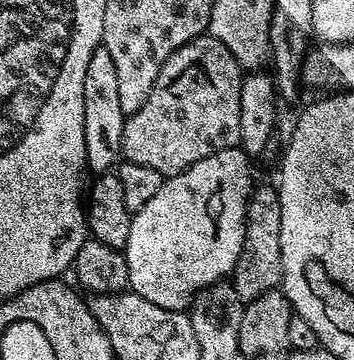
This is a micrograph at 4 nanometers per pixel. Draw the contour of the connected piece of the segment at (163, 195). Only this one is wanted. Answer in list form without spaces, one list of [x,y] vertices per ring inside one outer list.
[[[233,146],[217,150],[204,160],[196,160],[187,170],[171,174],[158,191],[147,198],[145,204],[133,211],[128,232],[128,244],[124,251],[128,264],[128,286],[133,293],[160,304],[160,308],[185,311],[194,301],[194,295],[233,275],[234,265],[242,251],[245,234],[250,186],[250,162],[245,150]]]

